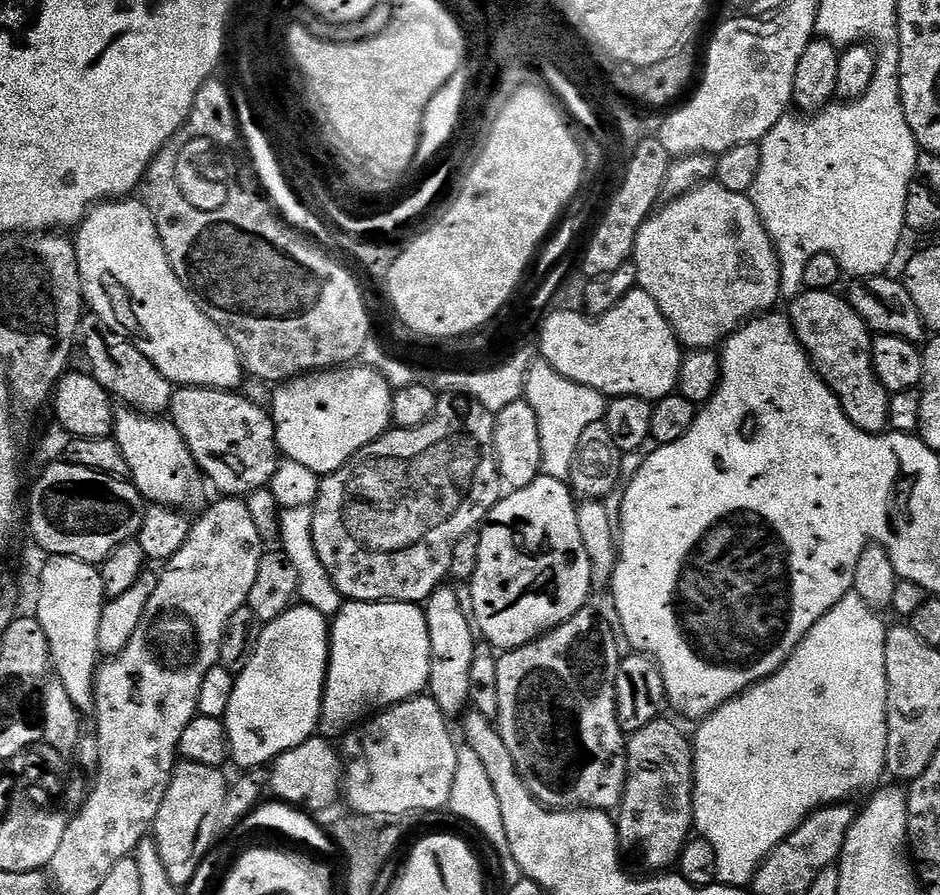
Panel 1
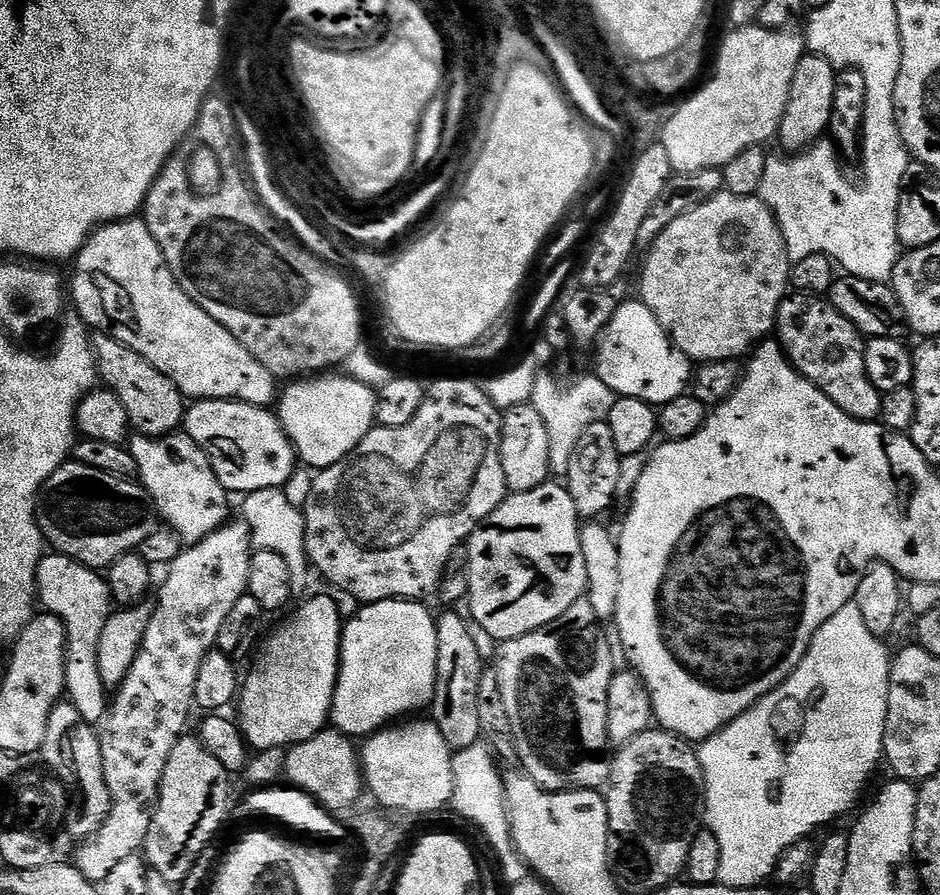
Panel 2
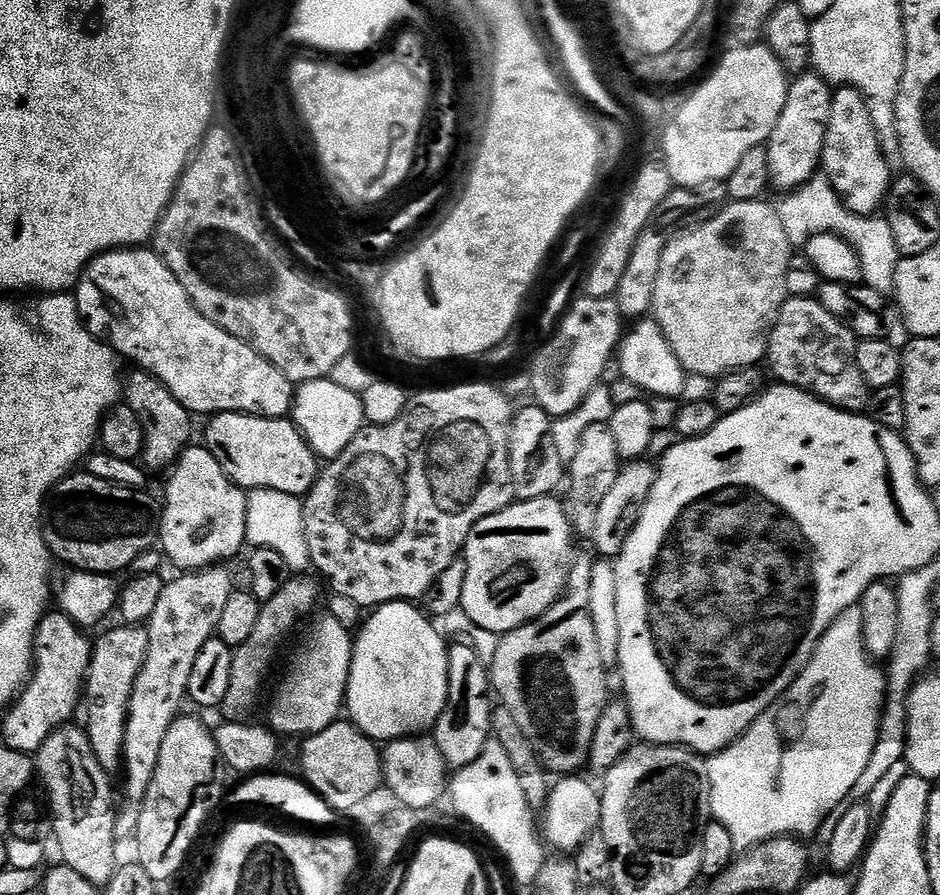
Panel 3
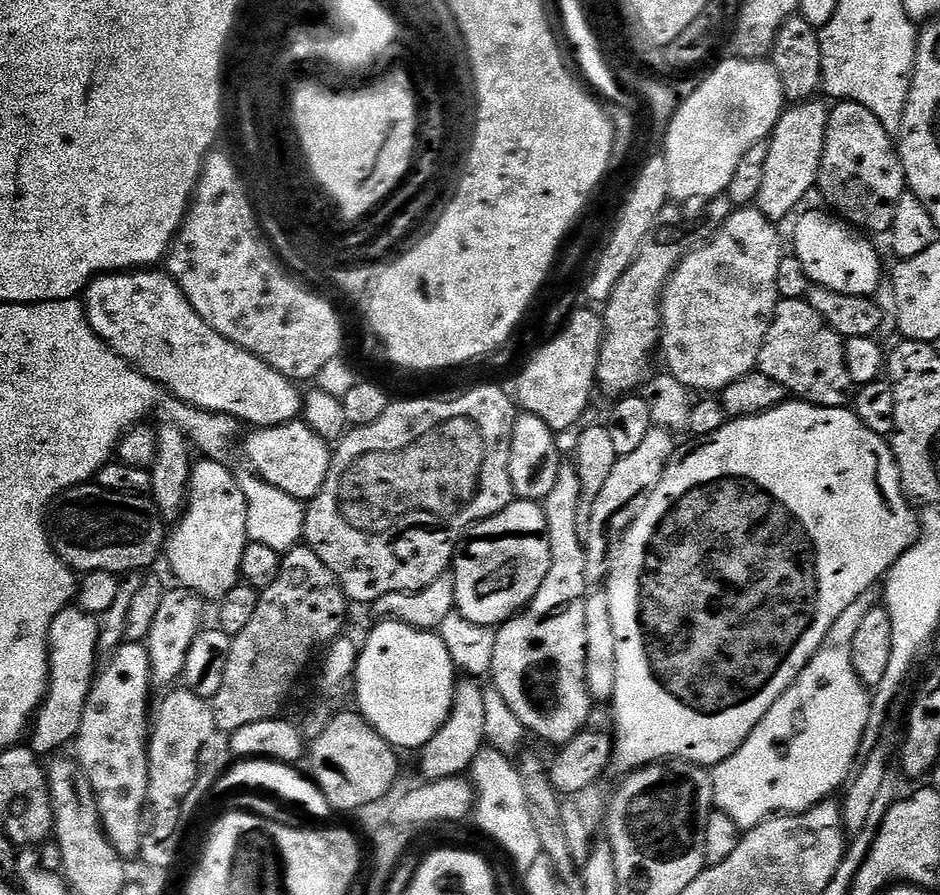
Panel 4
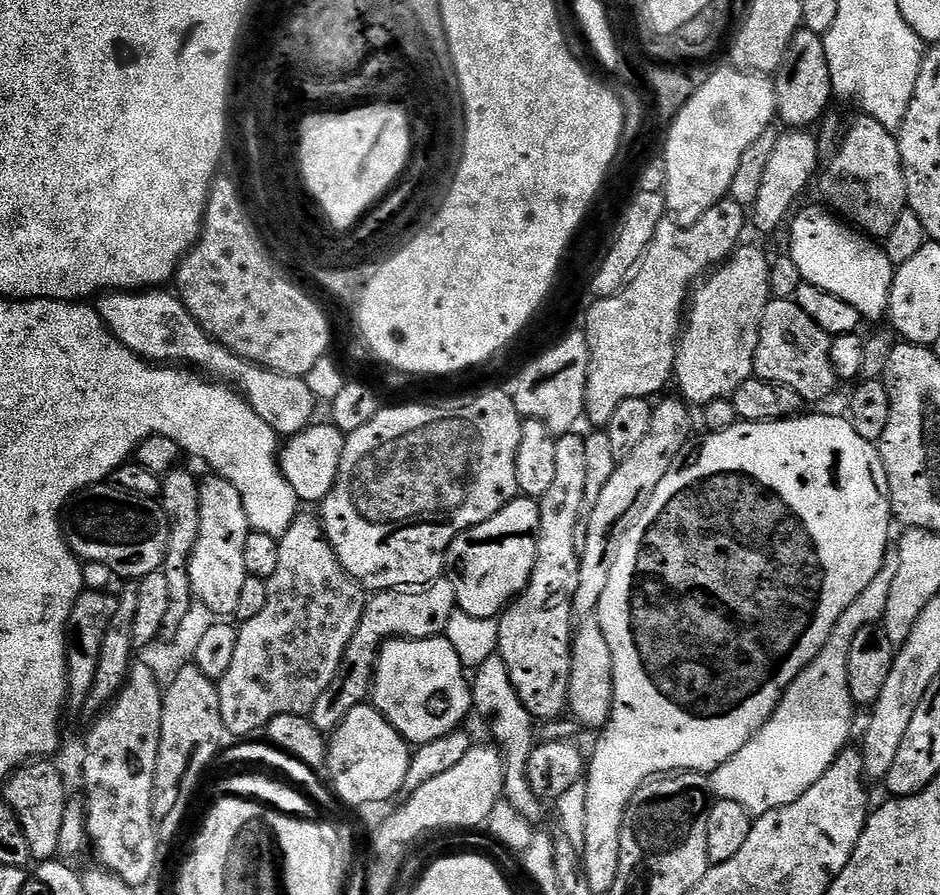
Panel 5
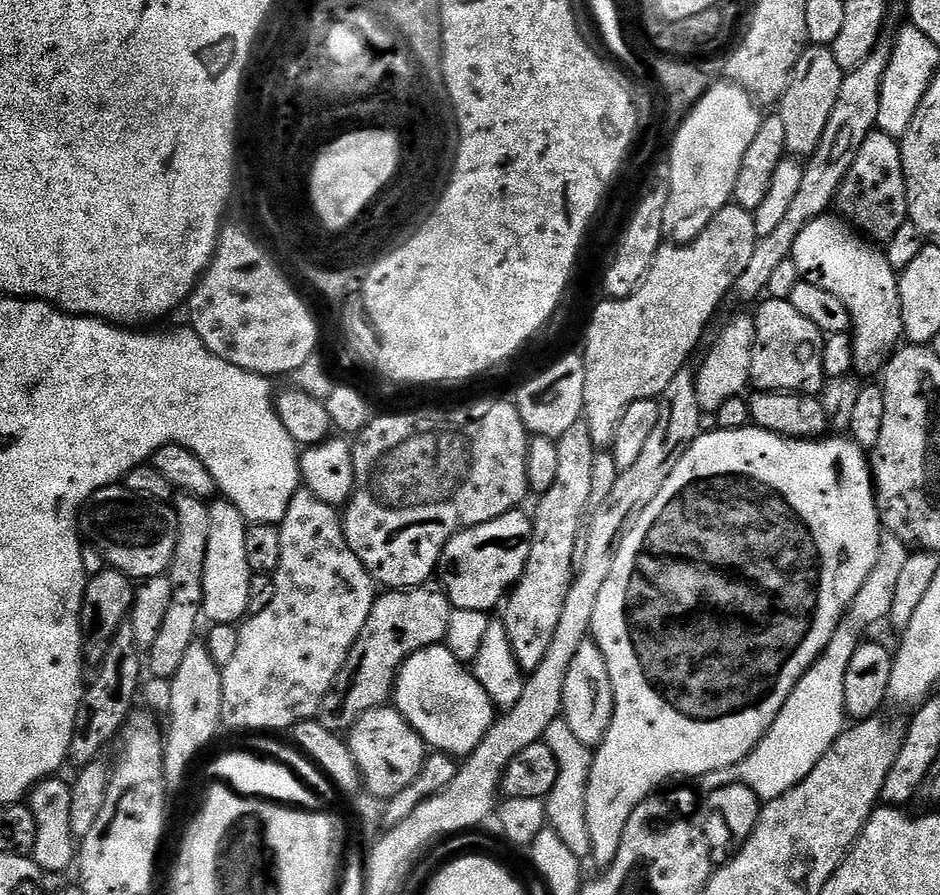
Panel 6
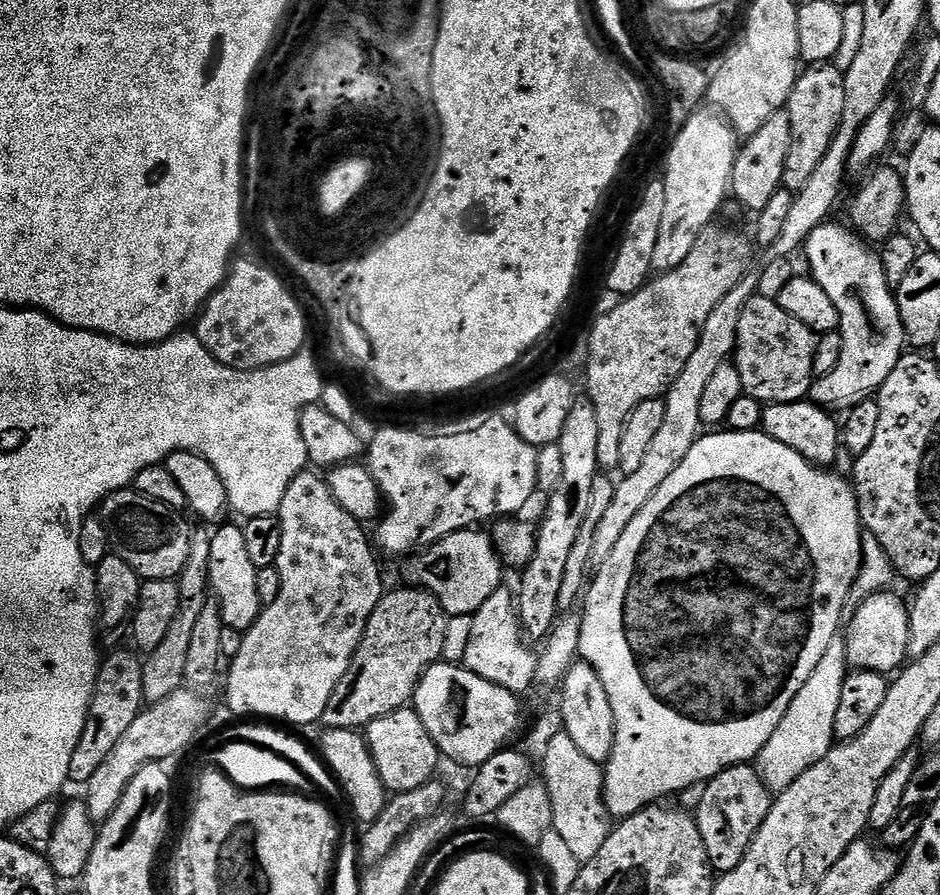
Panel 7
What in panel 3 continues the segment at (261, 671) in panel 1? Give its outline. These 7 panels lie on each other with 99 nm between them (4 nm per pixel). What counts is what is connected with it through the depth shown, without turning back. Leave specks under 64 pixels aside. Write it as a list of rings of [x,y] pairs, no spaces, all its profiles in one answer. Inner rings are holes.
[[[317,615],[311,621],[313,624],[312,629],[308,632],[308,637],[301,642],[300,649],[293,654],[292,661],[288,664],[288,673],[285,674],[284,681],[281,682],[280,689],[277,690],[276,697],[272,700],[272,709],[268,712],[269,721],[267,720],[267,723],[273,732],[284,738],[287,736],[307,738],[313,736],[315,732],[326,730],[326,726],[341,719],[342,709],[346,704],[354,636],[353,633],[348,633],[347,626],[338,617],[319,616]]]

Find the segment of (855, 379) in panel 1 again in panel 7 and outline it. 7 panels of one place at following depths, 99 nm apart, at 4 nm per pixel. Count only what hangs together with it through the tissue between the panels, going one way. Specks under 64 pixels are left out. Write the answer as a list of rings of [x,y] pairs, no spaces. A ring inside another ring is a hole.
[[[759,294],[752,296],[746,304],[746,310],[742,312],[742,322],[738,324],[734,353],[734,363],[742,378],[744,395],[752,396],[764,404],[805,399],[811,393],[814,383],[814,350],[817,339],[817,333],[812,332],[810,326],[798,322],[798,318],[782,310],[779,300],[771,300]]]

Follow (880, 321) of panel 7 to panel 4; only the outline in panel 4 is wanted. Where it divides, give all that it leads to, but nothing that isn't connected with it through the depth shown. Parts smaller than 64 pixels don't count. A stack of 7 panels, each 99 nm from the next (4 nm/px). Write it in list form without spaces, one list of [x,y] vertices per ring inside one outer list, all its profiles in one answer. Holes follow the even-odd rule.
[[[801,211],[799,215],[795,217],[796,229],[792,232],[792,244],[794,247],[794,254],[802,262],[802,266],[806,266],[806,274],[809,278],[816,278],[820,276],[818,280],[819,287],[821,288],[834,288],[837,289],[842,294],[854,294],[855,296],[872,296],[875,294],[882,283],[882,277],[880,277],[880,256],[876,253],[876,248],[871,244],[869,237],[867,235],[861,234],[857,229],[853,228],[851,224],[837,218],[835,215],[829,214],[827,211],[824,212],[804,212]]]

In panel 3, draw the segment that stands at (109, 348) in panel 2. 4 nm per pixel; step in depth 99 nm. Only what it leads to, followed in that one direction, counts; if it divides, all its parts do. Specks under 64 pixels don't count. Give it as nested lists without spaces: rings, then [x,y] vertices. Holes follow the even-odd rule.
[[[136,370],[133,373],[129,380],[127,377],[126,383],[123,385],[122,396],[130,406],[130,410],[134,410],[134,414],[138,414],[144,427],[146,442],[144,443],[142,464],[145,469],[151,470],[153,473],[155,473],[154,471],[163,473],[165,470],[171,469],[172,465],[176,463],[176,459],[184,453],[184,449],[193,443],[192,420],[194,421],[194,416],[193,413],[186,410],[186,406],[182,406],[182,402],[178,402],[178,398],[174,398],[174,394],[170,394],[166,385],[152,373],[143,370]]]

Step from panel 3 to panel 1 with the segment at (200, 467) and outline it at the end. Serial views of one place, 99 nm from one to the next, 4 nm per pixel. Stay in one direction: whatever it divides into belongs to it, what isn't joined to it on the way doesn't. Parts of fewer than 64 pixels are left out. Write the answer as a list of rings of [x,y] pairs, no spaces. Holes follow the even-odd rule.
[[[131,410],[120,411],[114,416],[112,436],[128,463],[130,482],[141,497],[145,501],[152,500],[148,502],[153,505],[171,506],[177,510],[188,510],[191,504],[198,503],[206,484],[182,434],[167,419]]]

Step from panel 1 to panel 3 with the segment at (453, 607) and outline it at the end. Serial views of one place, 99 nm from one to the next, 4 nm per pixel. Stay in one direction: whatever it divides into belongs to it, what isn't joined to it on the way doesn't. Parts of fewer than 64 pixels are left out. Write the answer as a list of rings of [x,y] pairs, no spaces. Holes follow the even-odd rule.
[[[456,642],[448,650],[448,693],[446,694],[446,706],[438,718],[434,729],[434,739],[438,750],[442,754],[444,763],[449,769],[465,768],[474,762],[484,752],[486,742],[493,735],[492,714],[494,711],[493,697],[490,695],[490,668],[484,664],[482,658],[476,653],[469,643]]]

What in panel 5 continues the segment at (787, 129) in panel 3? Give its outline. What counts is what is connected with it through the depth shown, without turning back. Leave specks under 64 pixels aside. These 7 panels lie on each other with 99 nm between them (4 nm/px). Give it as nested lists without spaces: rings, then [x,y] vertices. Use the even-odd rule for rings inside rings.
[[[788,130],[777,135],[774,154],[770,154],[766,175],[762,177],[762,190],[750,209],[751,227],[753,224],[760,232],[776,232],[783,224],[785,227],[786,221],[797,207],[796,199],[807,190],[811,180],[813,183],[817,179],[821,167],[820,155],[822,149],[811,131]]]

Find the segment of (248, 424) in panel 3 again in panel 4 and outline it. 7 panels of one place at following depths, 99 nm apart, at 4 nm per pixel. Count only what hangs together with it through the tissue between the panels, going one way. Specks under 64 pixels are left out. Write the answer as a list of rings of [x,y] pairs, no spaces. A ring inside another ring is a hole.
[[[307,422],[279,424],[273,428],[256,428],[244,440],[244,452],[252,463],[251,471],[261,480],[290,494],[295,500],[313,500],[326,482],[333,449]]]

